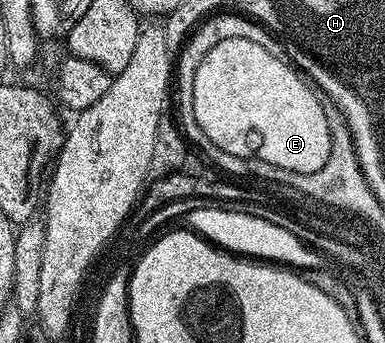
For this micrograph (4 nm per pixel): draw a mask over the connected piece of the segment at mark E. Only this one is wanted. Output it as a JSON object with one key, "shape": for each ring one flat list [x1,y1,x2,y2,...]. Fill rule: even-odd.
{"shape":[[226,39,211,47,207,59,193,72,191,100,191,114,199,127,203,127,203,135,207,135,215,147,231,155,259,159,290,173,317,169,317,165,325,161,325,153,329,153,329,133,325,133,325,117,321,117,322,98,292,64,280,61,265,45,251,43,248,39]]}

